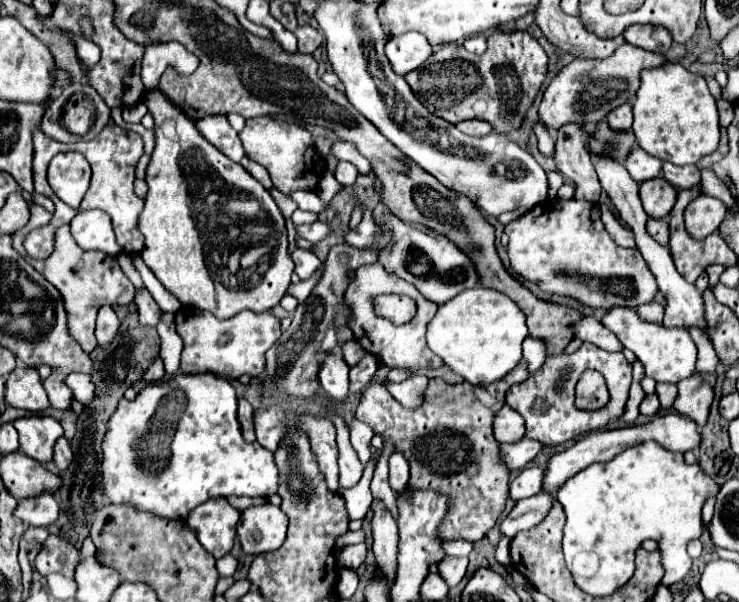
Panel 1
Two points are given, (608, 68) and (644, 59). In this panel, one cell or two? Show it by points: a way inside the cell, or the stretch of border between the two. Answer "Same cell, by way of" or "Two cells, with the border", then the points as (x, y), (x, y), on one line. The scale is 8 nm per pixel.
Same cell, by way of (627, 64)

